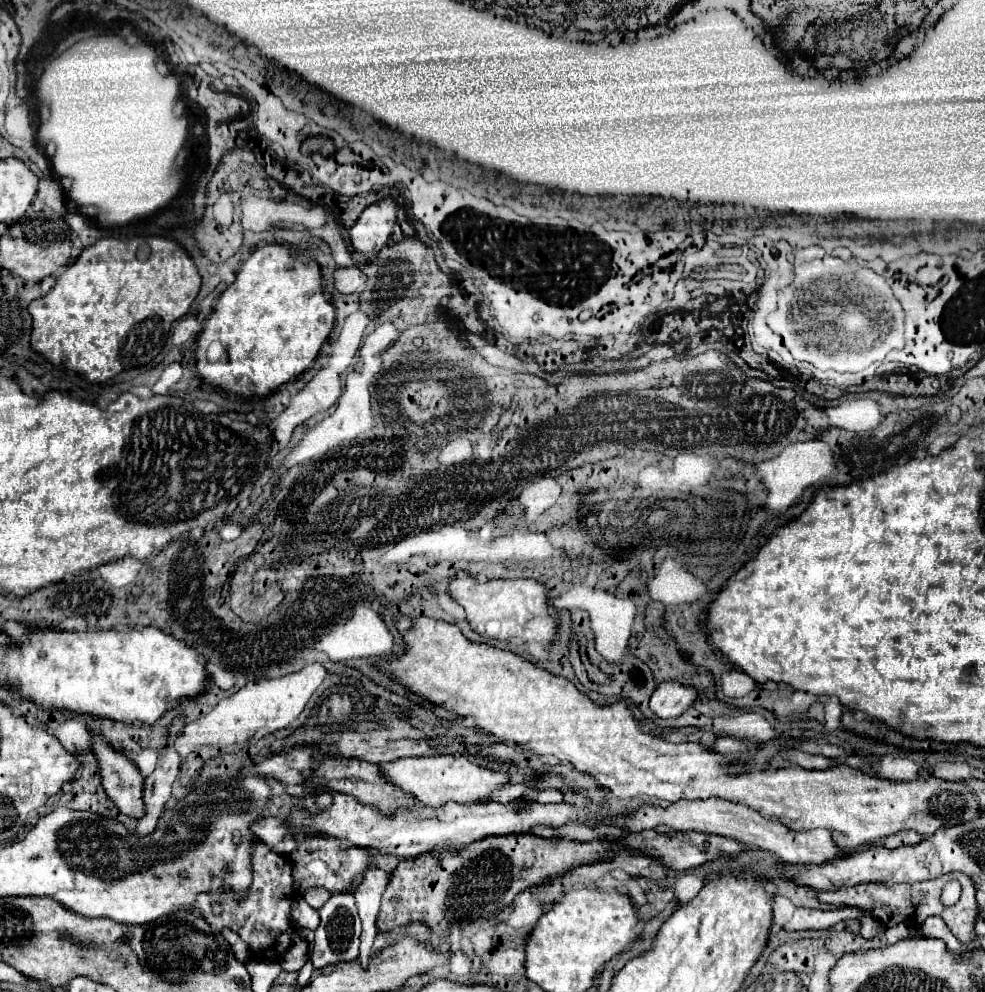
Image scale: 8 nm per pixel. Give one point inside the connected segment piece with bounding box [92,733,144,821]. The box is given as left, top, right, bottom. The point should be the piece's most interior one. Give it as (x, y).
(124, 784)

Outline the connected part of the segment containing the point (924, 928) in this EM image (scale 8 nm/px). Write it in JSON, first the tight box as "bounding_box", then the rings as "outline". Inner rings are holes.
{"bounding_box":[918,917,964,953],"outline":[[[928,917],[928,919],[918,927],[918,931],[920,931],[920,935],[924,935],[924,937],[942,939],[950,951],[958,951],[958,953],[964,951],[964,947],[958,943],[958,939],[950,933],[950,929],[946,927],[946,923],[944,923],[940,917]]]}

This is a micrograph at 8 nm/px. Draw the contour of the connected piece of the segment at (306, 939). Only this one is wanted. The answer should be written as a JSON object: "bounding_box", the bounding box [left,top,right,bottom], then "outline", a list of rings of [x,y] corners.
{"bounding_box":[282,929,314,971],"outline":[[[298,929],[300,935],[296,935],[296,941],[292,943],[290,951],[284,955],[282,969],[284,971],[298,971],[308,959],[314,943],[314,931],[310,929]]]}

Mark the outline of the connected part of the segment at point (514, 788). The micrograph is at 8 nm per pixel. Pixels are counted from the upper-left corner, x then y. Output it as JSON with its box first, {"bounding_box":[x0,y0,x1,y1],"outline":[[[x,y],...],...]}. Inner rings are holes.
{"bounding_box":[481,784,527,803],"outline":[[[515,784],[506,786],[500,791],[495,791],[492,795],[486,799],[483,799],[481,803],[486,803],[488,801],[498,801],[500,803],[508,803],[512,799],[520,797],[520,794],[527,789],[525,784]]]}

